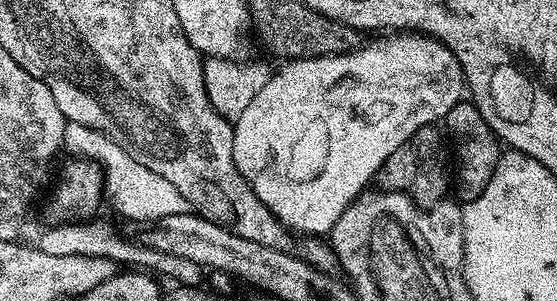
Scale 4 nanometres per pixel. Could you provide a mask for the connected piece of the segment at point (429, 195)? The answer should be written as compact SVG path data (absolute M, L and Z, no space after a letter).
M428 125L415 131L415 135L411 135L411 139L403 143L403 147L391 151L391 155L377 172L375 181L376 184L381 184L378 186L382 190L405 193L422 209L430 209L446 200L451 193L451 153L447 148L446 134L437 125Z

